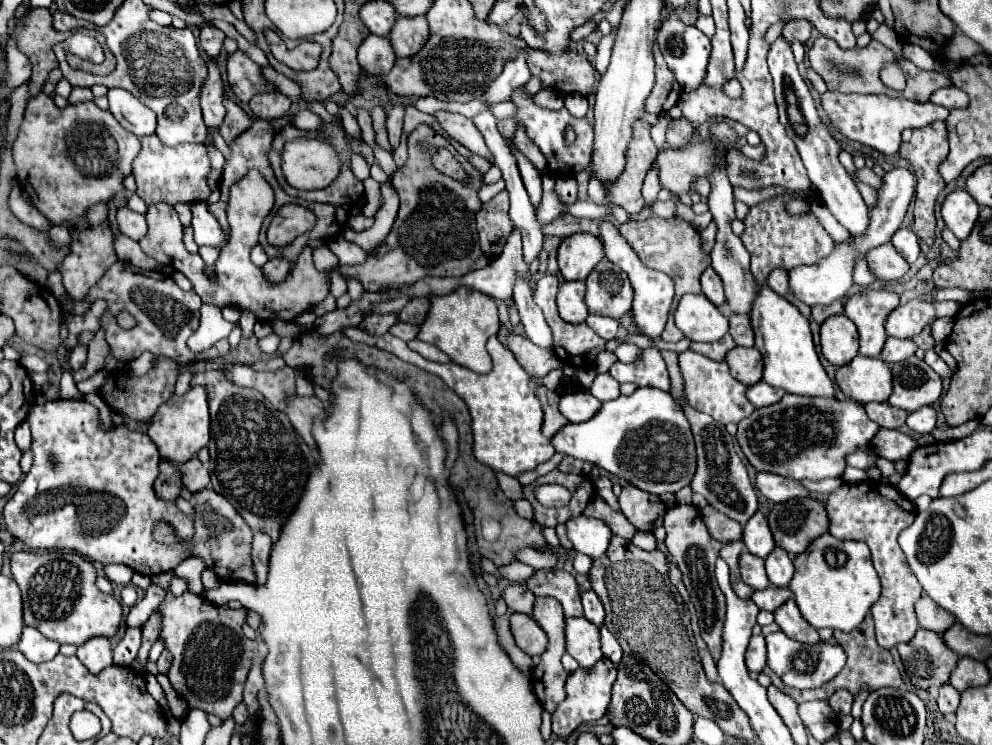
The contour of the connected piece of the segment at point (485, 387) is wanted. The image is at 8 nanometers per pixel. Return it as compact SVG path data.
M344 327L342 333L352 341L390 351L402 361L442 377L444 383L450 389L454 389L456 395L460 395L470 409L472 431L474 431L474 457L480 463L492 467L494 471L506 473L510 477L518 477L526 471L534 471L540 463L546 463L554 455L552 441L542 435L544 413L542 413L540 401L534 395L530 375L526 373L526 369L522 369L522 365L516 361L512 351L506 349L496 337L490 339L490 357L494 361L494 367L488 375L478 375L456 363L440 365L440 363L426 361L416 351L408 349L408 345L402 339L396 339L394 335L388 335L388 333L376 337L376 335L368 335L360 327Z

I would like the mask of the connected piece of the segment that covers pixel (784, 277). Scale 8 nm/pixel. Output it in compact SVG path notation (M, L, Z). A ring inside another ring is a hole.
M776 269L776 271L772 271L772 273L768 275L768 279L766 279L766 285L768 285L772 291L776 291L778 295L786 297L788 301L798 303L798 301L794 299L794 295L788 291L788 273L786 273L784 269Z

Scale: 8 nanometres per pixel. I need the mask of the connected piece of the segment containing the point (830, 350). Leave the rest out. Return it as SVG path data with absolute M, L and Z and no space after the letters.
M832 315L820 325L822 355L834 365L848 365L858 355L858 329L844 315Z

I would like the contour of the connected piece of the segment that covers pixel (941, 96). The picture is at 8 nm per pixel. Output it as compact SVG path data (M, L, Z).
M958 87L940 89L940 91L936 91L936 95L930 97L930 101L936 105L942 105L946 109L966 109L968 107L968 95L964 91L960 91Z

